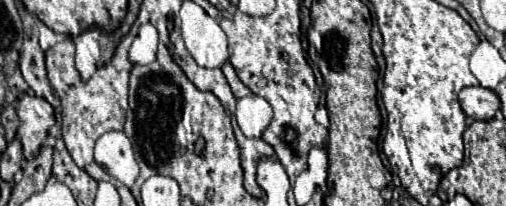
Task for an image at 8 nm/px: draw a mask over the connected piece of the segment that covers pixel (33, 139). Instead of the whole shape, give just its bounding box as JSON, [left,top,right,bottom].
[17,93,55,159]

